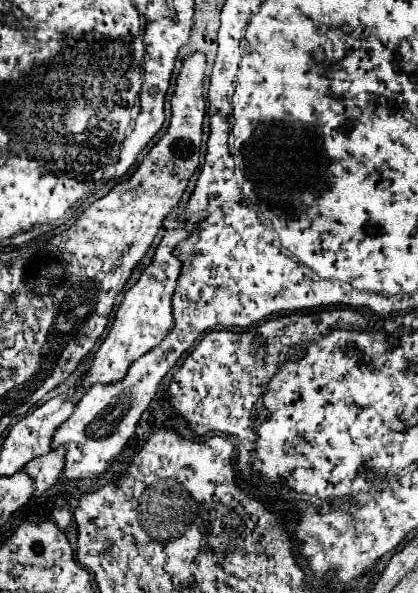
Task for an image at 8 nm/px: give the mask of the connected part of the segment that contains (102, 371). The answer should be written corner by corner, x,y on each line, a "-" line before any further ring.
178,227
178,229
168,229
166,235
162,237
152,263
144,269
142,277
138,279
136,285
132,285
126,295
122,305
116,311
114,323
110,327
110,333
106,335
104,343
100,345
100,349
94,353
94,359
90,363
90,369
84,373
80,389
76,389
74,393
70,393
66,399
72,403
78,403
82,393
86,391
88,385
94,383
118,383
126,377
128,367
142,357
144,353
148,353
150,349
154,349
164,337
166,333
170,333
172,325
174,325
174,317
172,317
172,293
176,289
176,281
180,275
180,259
174,255
174,247
184,241
188,235
192,233
190,227

